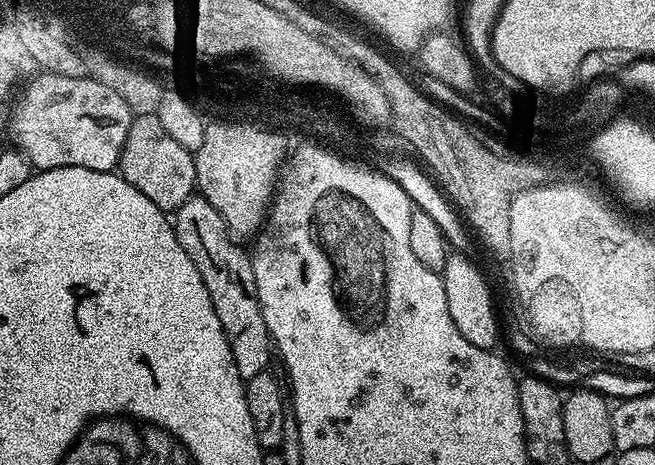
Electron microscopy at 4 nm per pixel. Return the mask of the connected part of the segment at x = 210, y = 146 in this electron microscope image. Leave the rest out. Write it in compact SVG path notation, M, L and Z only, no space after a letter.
M205 126L202 134L202 146L198 146L195 152L196 157L196 186L199 195L205 196L222 214L222 222L226 222L226 230L230 238L237 242L251 241L264 227L264 221L267 217L269 207L273 198L269 196L268 191L271 188L272 176L275 174L276 164L279 164L281 153L281 141L279 140L279 131L272 135L263 135L261 132L253 131L252 128L240 127L213 127Z

